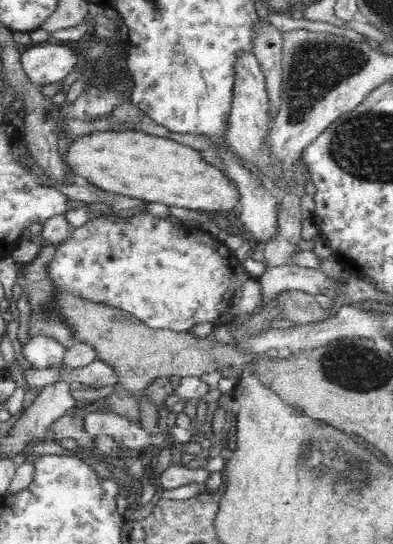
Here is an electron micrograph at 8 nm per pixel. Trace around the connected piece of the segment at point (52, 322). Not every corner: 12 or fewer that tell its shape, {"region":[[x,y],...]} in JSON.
{"region":[[41,247],[21,265],[20,279],[30,297],[28,337],[46,334],[72,348],[69,328],[49,310],[57,288],[45,268],[55,253]]}

